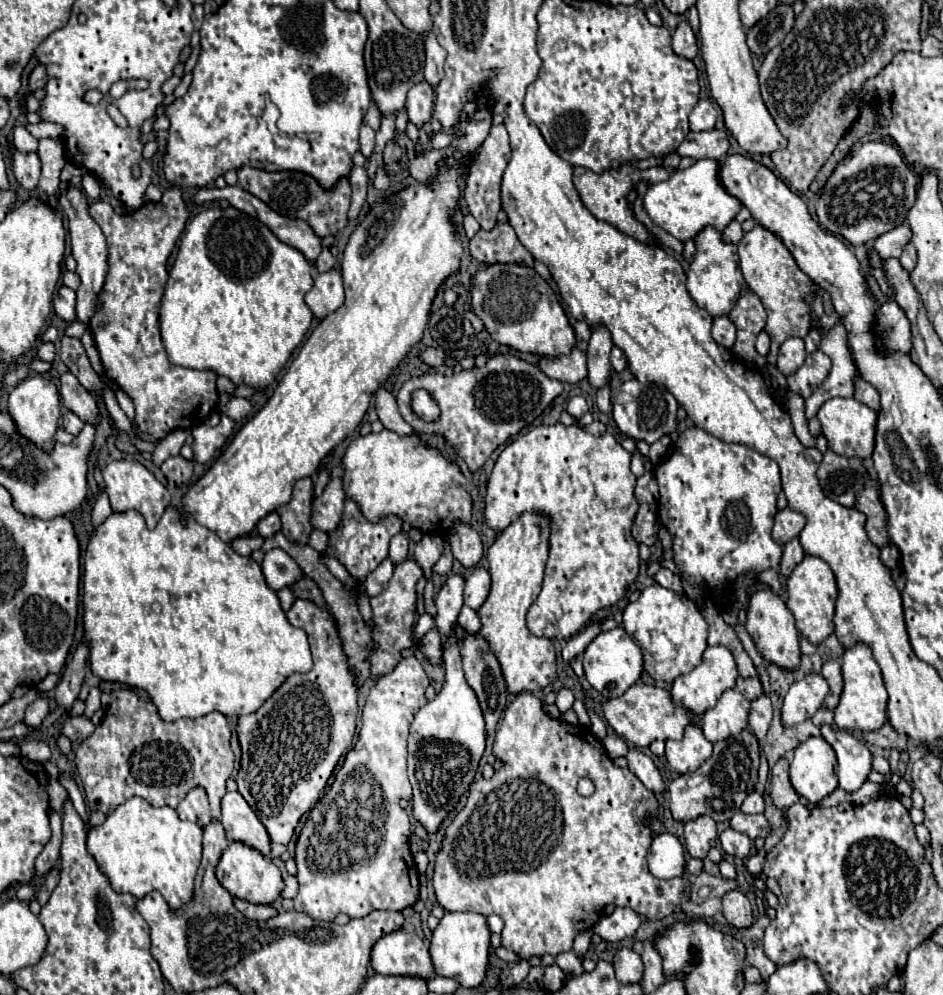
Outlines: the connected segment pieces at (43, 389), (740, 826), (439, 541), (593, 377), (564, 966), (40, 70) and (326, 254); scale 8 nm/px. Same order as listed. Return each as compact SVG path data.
M31 376L19 382L9 394L9 412L15 416L15 424L19 424L19 432L23 432L23 436L35 440L35 444L43 448L51 448L51 444L55 444L57 420L61 416L61 398L57 386L49 378Z
M737 812L731 818L731 828L737 832L747 834L751 840L755 838L767 838L771 832L769 820L763 814L753 814L753 816L745 816L743 812Z
M423 536L423 540L415 546L415 562L423 568L424 577L426 580L433 575L433 566L439 560L443 552L443 538L437 536Z
M603 324L591 326L591 340L587 348L587 364L589 364L589 382L593 388L601 388L609 382L611 374L611 334Z
M565 952L563 956L557 956L557 966L567 974L567 978L579 978L585 974L581 960L573 952Z
M39 64L39 66L35 66L35 70L29 76L29 88L35 92L35 90L43 88L45 82L47 82L47 74L45 74L45 68Z
M325 248L325 250L319 254L319 258L317 258L317 262L315 262L315 268L317 268L319 272L329 272L329 270L337 268L337 258L329 252L329 248Z

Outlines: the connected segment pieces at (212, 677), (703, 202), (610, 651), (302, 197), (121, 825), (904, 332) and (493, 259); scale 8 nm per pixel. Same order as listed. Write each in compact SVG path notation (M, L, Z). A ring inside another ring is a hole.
M169 508L159 524L149 530L143 516L139 512L125 512L125 514L111 514L91 536L87 552L85 552L85 566L83 566L83 622L85 622L85 638L91 644L89 650L89 664L93 674L97 674L103 680L121 682L133 688L143 688L149 692L153 704L159 710L159 716L165 722L173 722L179 718L199 718L209 712L221 712L223 716L245 716L255 712L291 674L303 674L309 672L311 652L307 644L305 630L289 624L281 602L265 582L265 576L261 572L261 566L251 556L237 554L229 542L223 542L215 532L209 528L197 524L191 516L187 518L187 524L181 524L181 516L177 508Z
M697 160L687 170L675 170L665 182L651 184L643 196L643 208L665 232L675 236L677 240L693 240L697 232L705 226L715 226L723 230L735 214L741 210L741 202L727 194L727 190L719 182L719 162L715 160Z
M613 628L609 632L601 632L587 648L583 658L583 668L589 684L607 700L623 696L633 684L639 682L643 672L643 652L635 644L635 640L621 628Z
M243 166L239 168L239 186L251 192L253 196L257 196L259 200L263 200L265 204L269 204L275 212L289 218L305 220L321 238L329 234L337 234L347 224L347 208L351 196L351 186L347 178L341 178L331 190L325 190L313 176L305 172L293 172L293 170L267 172L267 170Z
M133 796L117 806L101 826L91 828L87 850L109 876L115 892L129 892L135 898L143 898L159 890L167 904L177 910L193 896L193 880L201 862L201 834L203 830L195 822L179 820L173 808L153 808L143 798Z
M891 298L879 306L875 332L881 336L879 338L881 348L889 352L895 352L895 350L909 352L911 350L911 324L905 312Z
M497 224L491 232L479 230L469 244L471 256L483 264L515 262L533 266L533 256L519 244L513 228L509 224Z

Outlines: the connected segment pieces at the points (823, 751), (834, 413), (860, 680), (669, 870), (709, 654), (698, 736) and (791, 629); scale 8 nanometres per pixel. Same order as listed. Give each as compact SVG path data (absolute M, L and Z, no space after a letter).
M811 736L795 748L791 784L801 798L815 804L837 788L835 750L823 736Z
M831 398L827 400L821 410L817 412L817 418L823 428L823 436L827 438L829 450L835 454L847 456L847 458L861 458L867 460L873 454L873 444L875 444L875 420L877 414L861 404L859 400L851 398Z
M859 642L843 652L843 682L845 682L843 694L841 694L841 700L835 708L835 724L843 730L855 730L855 726L857 726L863 732L871 732L871 730L881 728L887 722L887 690L885 690L885 684L881 678L881 670L879 670L879 666L873 658L873 652L867 644Z
M661 832L651 842L647 862L655 878L669 880L669 878L681 876L685 870L685 852L683 852L681 842L675 836Z
M709 646L703 654L703 664L699 664L689 674L683 674L673 682L671 696L673 696L675 706L689 708L697 714L703 714L703 712L707 712L709 708L713 708L717 704L717 700L721 698L721 694L725 690L735 688L737 678L739 678L737 662L735 662L735 656L731 654L731 650L727 646Z
M687 726L681 740L667 740L665 756L677 774L695 772L713 752L713 744L703 736L699 726Z
M771 588L767 590L755 590L749 596L749 608L747 608L747 632L753 638L757 650L761 656L773 664L779 664L781 668L797 668L801 662L801 650L799 650L799 632L795 628L795 618L787 604L781 600L779 594L775 594Z

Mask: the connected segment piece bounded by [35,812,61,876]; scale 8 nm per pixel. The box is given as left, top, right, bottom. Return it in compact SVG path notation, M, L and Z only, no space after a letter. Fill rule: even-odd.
M51 812L51 830L53 836L47 842L47 846L43 848L43 852L37 856L35 860L35 868L37 868L37 876L47 874L59 860L59 846L61 846L61 816L57 812Z

